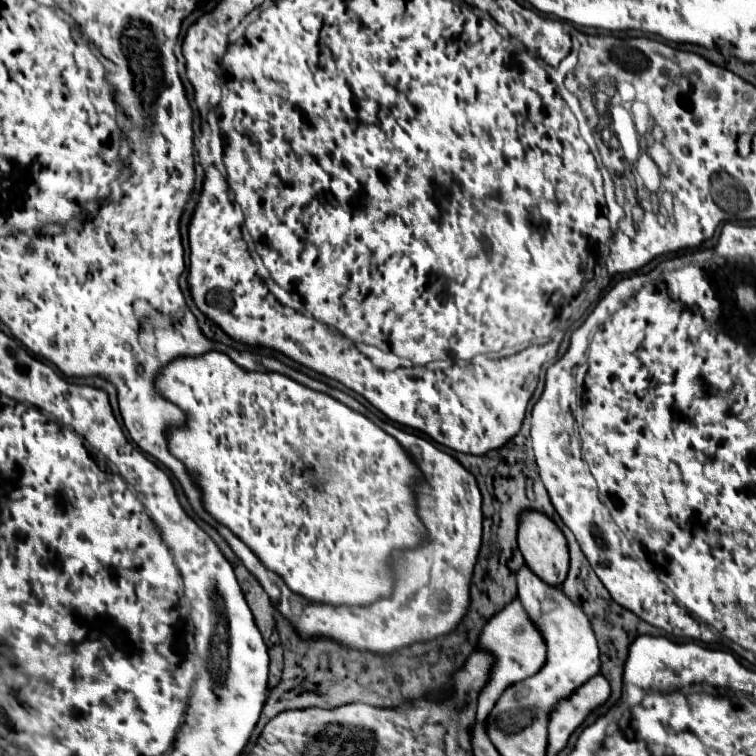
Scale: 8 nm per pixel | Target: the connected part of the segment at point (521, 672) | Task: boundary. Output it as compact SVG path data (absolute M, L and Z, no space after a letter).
M515 598L511 604L507 604L499 614L495 614L483 626L483 630L481 630L479 638L477 638L475 650L489 654L493 658L493 664L491 664L489 680L485 682L485 686L479 692L477 722L471 728L471 748L473 748L473 744L477 744L477 746L491 744L489 738L485 738L485 718L487 718L489 710L493 708L493 702L501 696L501 690L505 690L513 682L519 682L519 680L525 680L525 678L533 676L537 672L537 668L541 668L545 664L545 644L543 644L543 638L541 638L541 634L537 634L535 626L527 618L519 598Z

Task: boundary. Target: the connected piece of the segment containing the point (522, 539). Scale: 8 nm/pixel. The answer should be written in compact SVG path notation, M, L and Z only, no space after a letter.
M525 512L519 522L519 550L525 564L549 586L561 586L569 572L569 550L563 532L555 526L551 518L541 512Z

